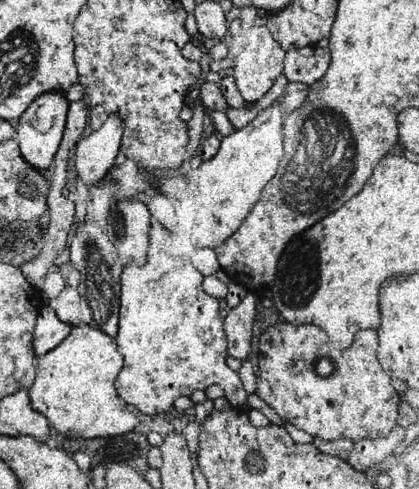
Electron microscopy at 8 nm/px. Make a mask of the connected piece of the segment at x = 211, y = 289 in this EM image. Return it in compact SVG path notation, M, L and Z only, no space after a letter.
M205 276L203 290L209 296L215 296L215 298L225 298L227 296L227 284L223 280L219 280L217 276Z

